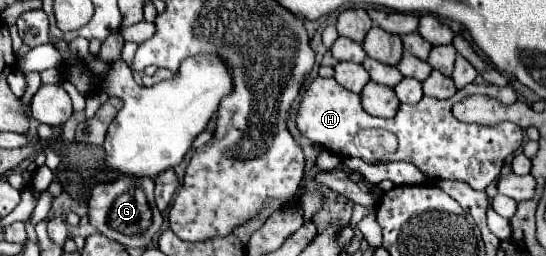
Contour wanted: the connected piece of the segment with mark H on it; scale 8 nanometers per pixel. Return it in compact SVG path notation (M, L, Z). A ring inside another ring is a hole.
M316 77L308 85L300 101L296 127L312 143L322 145L334 155L358 157L370 165L388 161L410 161L420 167L428 177L460 179L474 189L484 191L500 175L504 159L520 149L523 131L511 122L503 122L493 127L460 123L452 115L452 107L470 95L486 95L502 101L504 105L516 101L516 93L510 85L496 87L488 83L470 83L450 99L438 101L434 97L422 97L422 101L416 105L400 105L400 111L394 119L380 119L368 115L362 109L360 95L342 89L342 85L338 85L334 79Z

